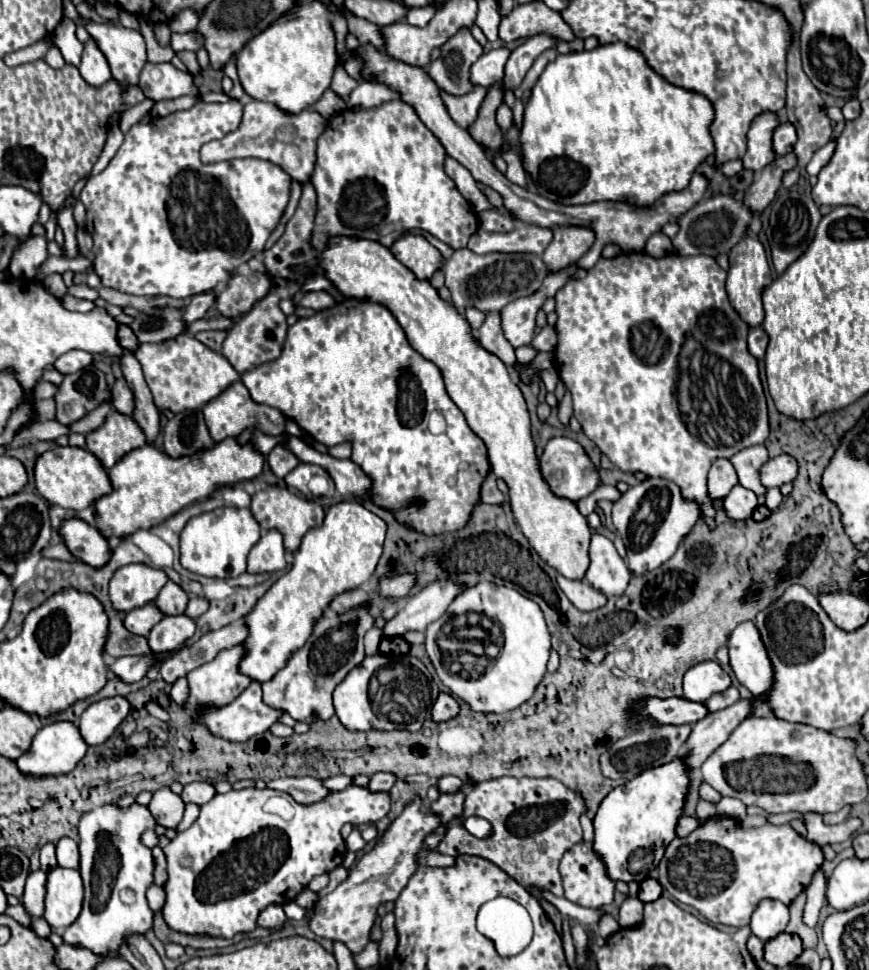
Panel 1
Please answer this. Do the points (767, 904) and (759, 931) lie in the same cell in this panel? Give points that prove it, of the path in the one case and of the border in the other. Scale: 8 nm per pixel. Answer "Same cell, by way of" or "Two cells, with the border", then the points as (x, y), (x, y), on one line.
Same cell, by way of (766, 918)

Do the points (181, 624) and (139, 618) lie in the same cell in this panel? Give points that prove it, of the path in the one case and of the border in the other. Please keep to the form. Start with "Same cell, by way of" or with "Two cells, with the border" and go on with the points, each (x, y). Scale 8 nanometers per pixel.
Two cells, with the border (147, 637), (152, 632), (152, 629), (155, 628), (155, 626), (159, 624), (160, 621), (163, 621), (163, 618), (165, 616)

